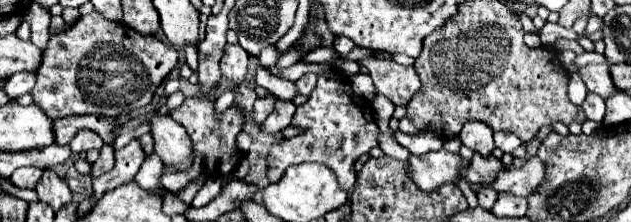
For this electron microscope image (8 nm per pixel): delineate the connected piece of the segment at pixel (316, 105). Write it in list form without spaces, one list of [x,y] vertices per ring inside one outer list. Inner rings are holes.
[[[319,77],[317,87],[309,95],[309,101],[297,107],[293,115],[293,125],[303,127],[305,135],[283,139],[271,147],[271,153],[267,159],[269,163],[267,177],[271,183],[277,183],[283,177],[285,169],[291,165],[317,161],[331,167],[339,179],[339,185],[345,191],[349,191],[355,185],[355,169],[353,169],[355,161],[363,153],[369,153],[371,147],[379,145],[377,143],[379,127],[373,119],[371,105],[363,97],[351,91],[351,85],[347,79]]]

